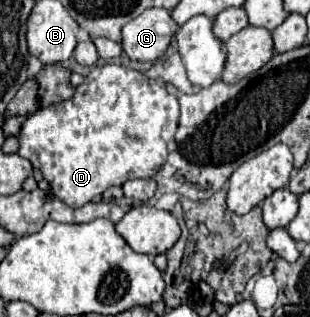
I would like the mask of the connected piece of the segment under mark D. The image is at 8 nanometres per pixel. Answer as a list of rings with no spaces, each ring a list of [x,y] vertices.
[[[117,64],[95,66],[73,98],[37,110],[29,116],[19,134],[19,156],[39,168],[49,182],[57,200],[71,208],[81,208],[93,202],[111,186],[123,186],[131,178],[151,178],[167,160],[167,146],[175,138],[179,124],[179,102],[165,90],[159,80],[153,80],[137,70]]]

